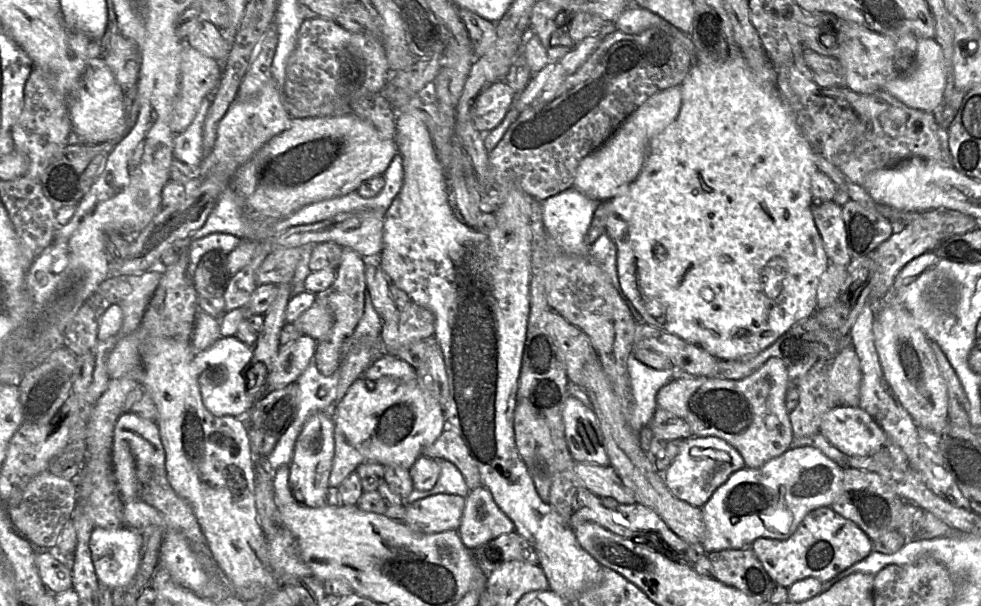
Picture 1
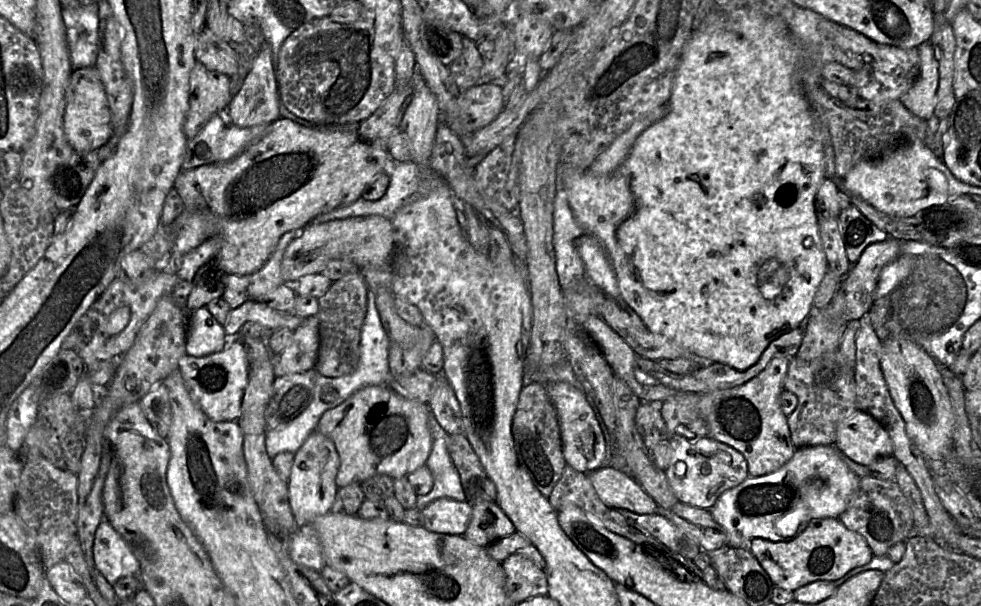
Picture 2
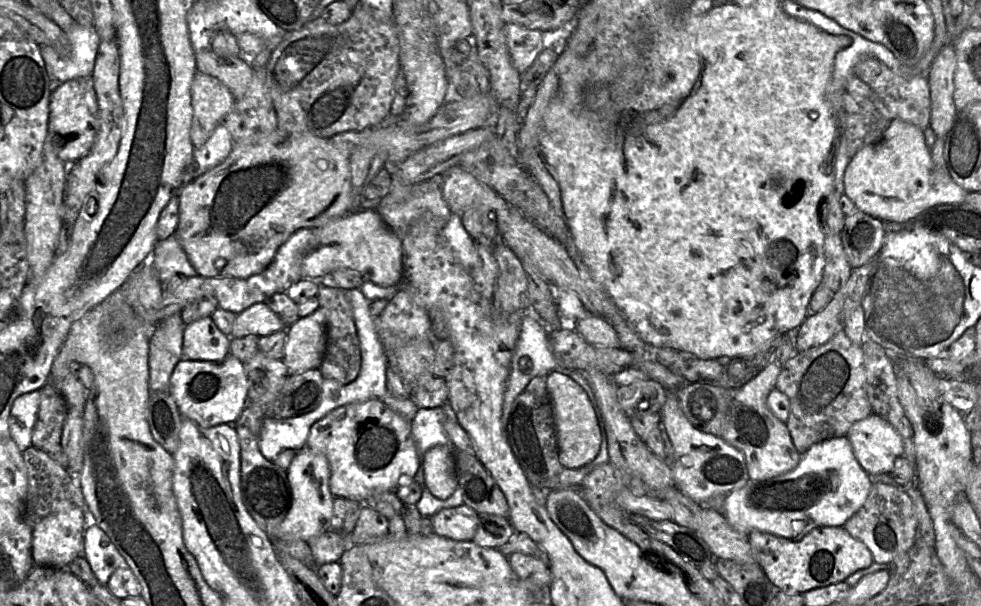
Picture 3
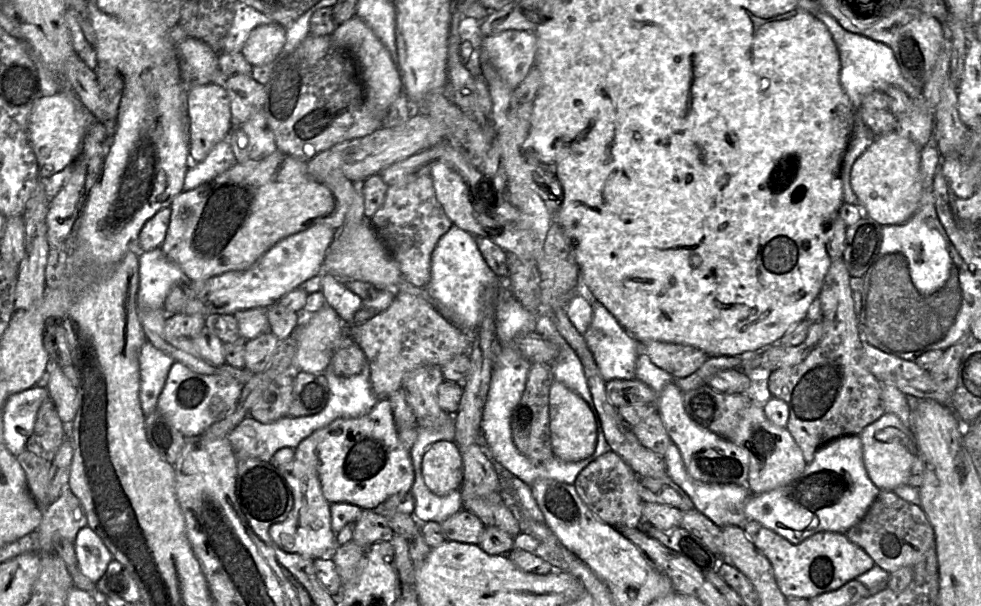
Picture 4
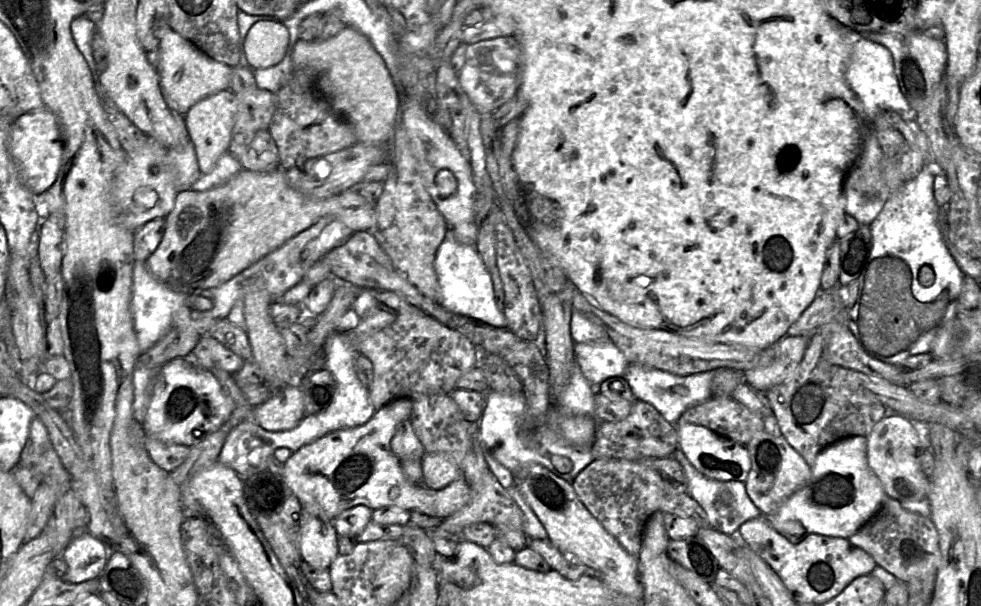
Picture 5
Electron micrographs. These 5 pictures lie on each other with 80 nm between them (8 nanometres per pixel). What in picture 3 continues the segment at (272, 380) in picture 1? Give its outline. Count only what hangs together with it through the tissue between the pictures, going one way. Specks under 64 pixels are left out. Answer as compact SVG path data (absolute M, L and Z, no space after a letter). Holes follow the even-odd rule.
M319 307L287 328L282 361L290 374L319 369L326 349L326 310Z

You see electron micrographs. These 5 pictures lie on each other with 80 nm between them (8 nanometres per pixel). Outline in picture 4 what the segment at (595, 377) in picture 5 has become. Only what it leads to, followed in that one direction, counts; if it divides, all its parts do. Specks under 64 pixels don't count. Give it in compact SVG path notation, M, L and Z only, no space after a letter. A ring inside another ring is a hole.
M593 298L590 301L593 309L592 323L583 337L593 355L600 377L606 382L613 379L635 379L636 362L641 355L640 342L623 328L604 305Z

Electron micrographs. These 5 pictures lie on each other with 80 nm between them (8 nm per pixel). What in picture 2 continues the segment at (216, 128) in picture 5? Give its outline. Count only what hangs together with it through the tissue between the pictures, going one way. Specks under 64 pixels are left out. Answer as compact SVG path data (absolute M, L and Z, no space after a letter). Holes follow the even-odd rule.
M196 61L190 74L189 109L183 123L186 137L194 138L214 115L225 115L234 94L230 77Z

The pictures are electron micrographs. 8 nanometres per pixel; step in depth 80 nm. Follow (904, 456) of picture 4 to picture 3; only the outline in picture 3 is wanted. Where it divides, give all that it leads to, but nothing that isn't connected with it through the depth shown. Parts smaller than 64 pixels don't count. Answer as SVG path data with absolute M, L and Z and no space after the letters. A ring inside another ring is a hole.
M873 413L855 422L846 436L857 461L870 476L890 473L895 460L904 453L902 439L894 427Z

